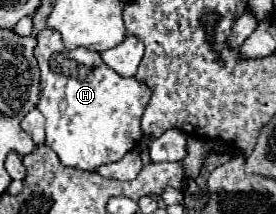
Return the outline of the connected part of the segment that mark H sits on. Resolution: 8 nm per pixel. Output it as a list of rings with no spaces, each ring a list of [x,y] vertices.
[[[52,28],[36,32],[34,56],[40,68],[38,110],[46,118],[46,144],[58,154],[64,166],[96,170],[128,154],[144,136],[140,128],[142,112],[152,90],[134,76],[124,78],[102,62],[98,52],[86,48],[68,50]]]

